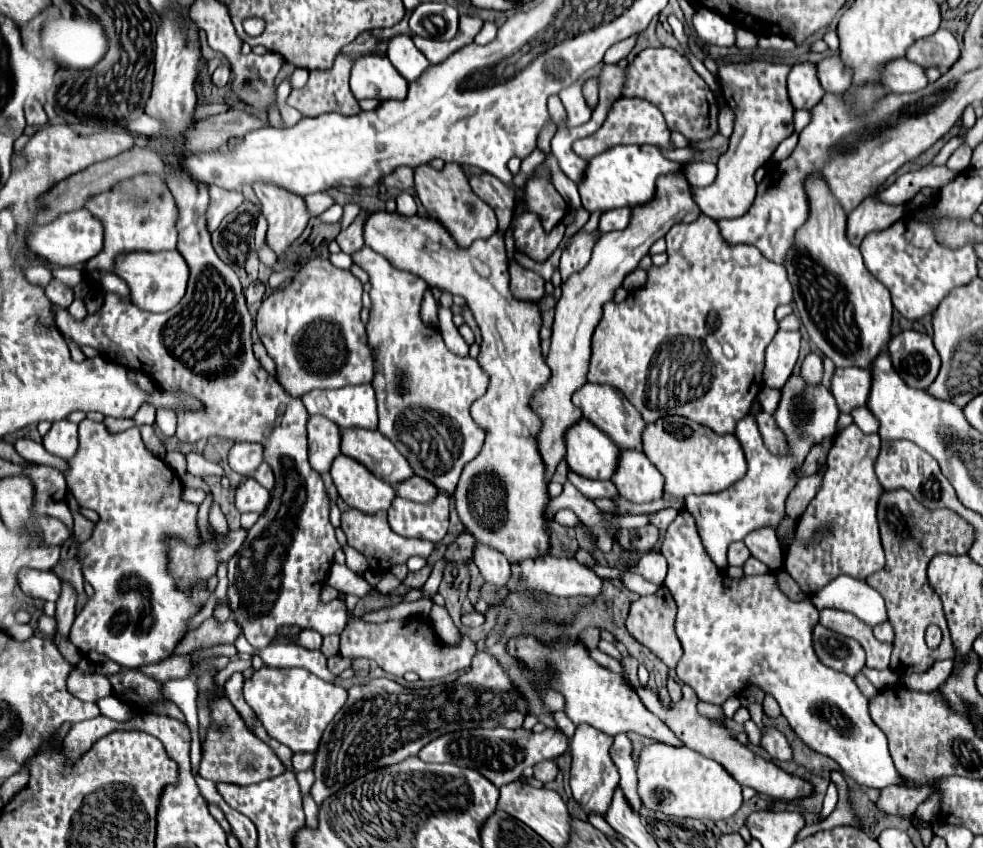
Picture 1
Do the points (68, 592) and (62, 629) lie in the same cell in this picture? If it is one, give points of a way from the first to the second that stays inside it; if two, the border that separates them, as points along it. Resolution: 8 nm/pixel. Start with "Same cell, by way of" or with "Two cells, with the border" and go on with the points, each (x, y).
Same cell, by way of (60, 616)

